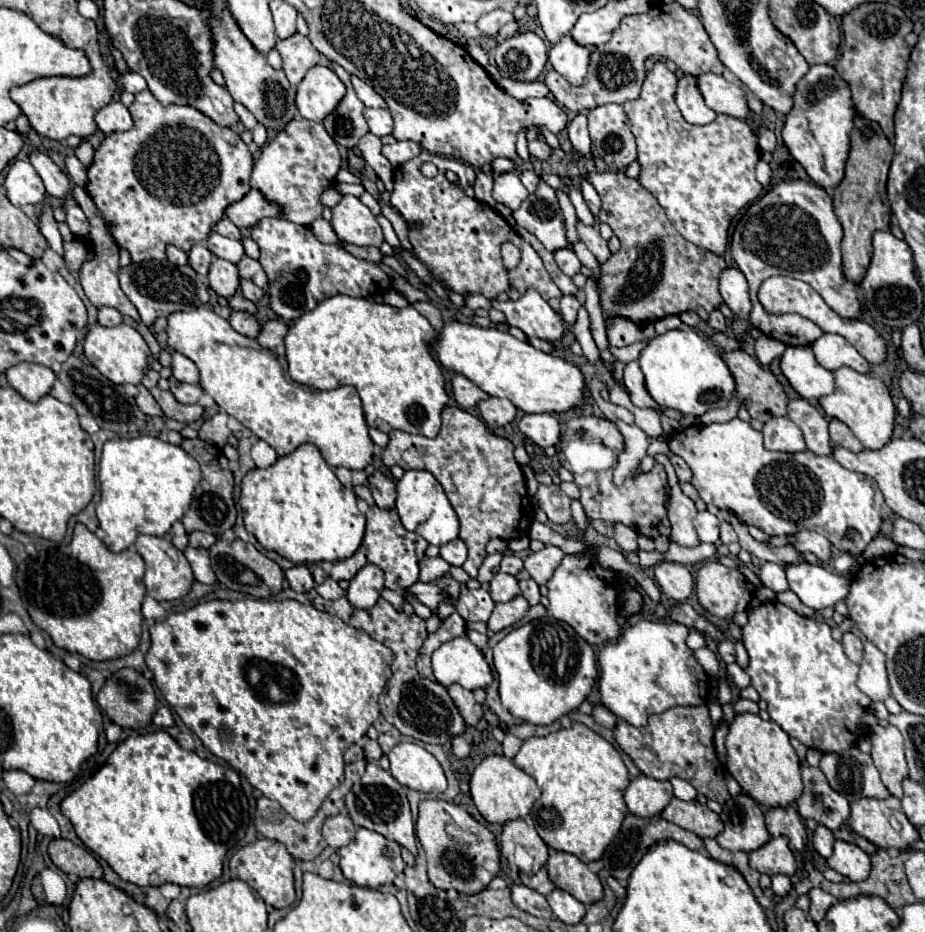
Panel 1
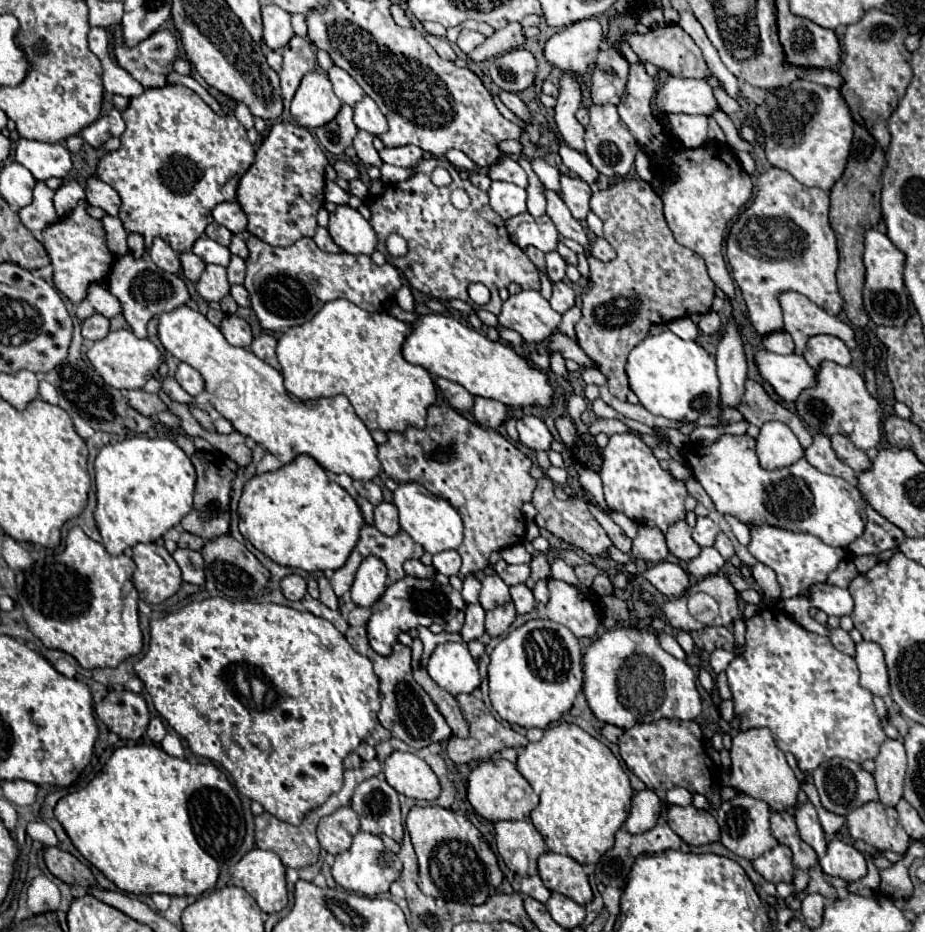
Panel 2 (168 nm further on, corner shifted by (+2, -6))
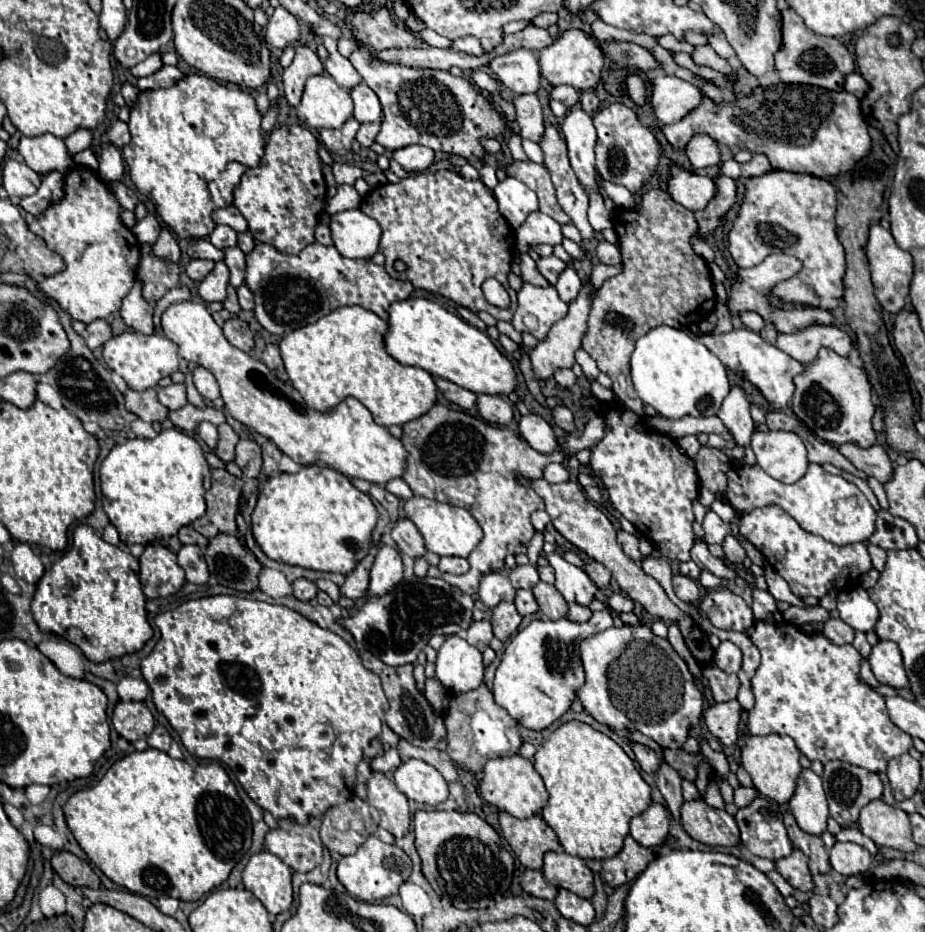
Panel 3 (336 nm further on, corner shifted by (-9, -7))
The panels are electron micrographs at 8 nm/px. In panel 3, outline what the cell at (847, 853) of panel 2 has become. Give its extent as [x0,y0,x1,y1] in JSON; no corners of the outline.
[830,842,872,876]

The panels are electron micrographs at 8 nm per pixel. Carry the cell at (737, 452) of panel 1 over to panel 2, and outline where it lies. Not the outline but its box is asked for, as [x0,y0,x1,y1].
[683,435,867,547]

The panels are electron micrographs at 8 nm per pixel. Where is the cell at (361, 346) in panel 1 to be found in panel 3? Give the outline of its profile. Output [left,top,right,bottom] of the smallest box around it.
[280,306,436,426]

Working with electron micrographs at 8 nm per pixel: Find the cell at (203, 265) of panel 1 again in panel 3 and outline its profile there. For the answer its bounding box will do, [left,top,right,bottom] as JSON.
[186,260,214,282]

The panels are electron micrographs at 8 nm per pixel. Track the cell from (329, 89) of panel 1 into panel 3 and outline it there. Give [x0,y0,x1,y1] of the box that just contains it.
[296,74,352,128]

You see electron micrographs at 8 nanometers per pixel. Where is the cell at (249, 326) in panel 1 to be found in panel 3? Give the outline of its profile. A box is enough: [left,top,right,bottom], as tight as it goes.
[222,318,254,354]

